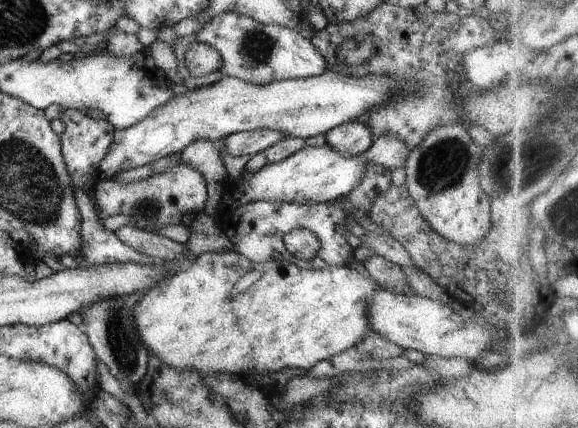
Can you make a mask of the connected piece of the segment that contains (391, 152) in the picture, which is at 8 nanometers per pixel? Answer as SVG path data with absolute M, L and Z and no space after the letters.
M383 135L373 140L363 155L373 164L381 165L390 171L402 167L411 149L397 137Z

